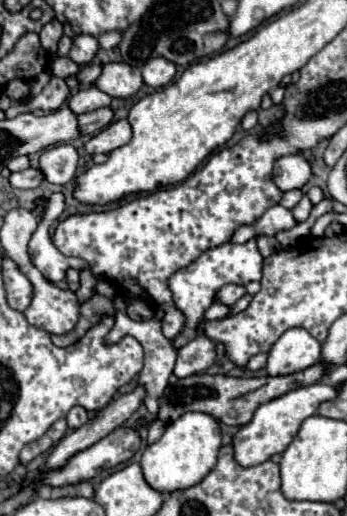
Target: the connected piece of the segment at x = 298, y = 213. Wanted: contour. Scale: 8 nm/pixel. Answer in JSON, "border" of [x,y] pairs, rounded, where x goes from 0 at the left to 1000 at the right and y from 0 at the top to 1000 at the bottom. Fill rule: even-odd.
{"border":[[[873,380],[873,384],[867,384],[867,391],[844,403],[844,419],[850,419],[862,430],[873,430],[873,426],[885,426],[885,422],[890,422],[896,403],[902,403],[902,395],[890,391],[890,384],[885,384],[885,380]]]}

